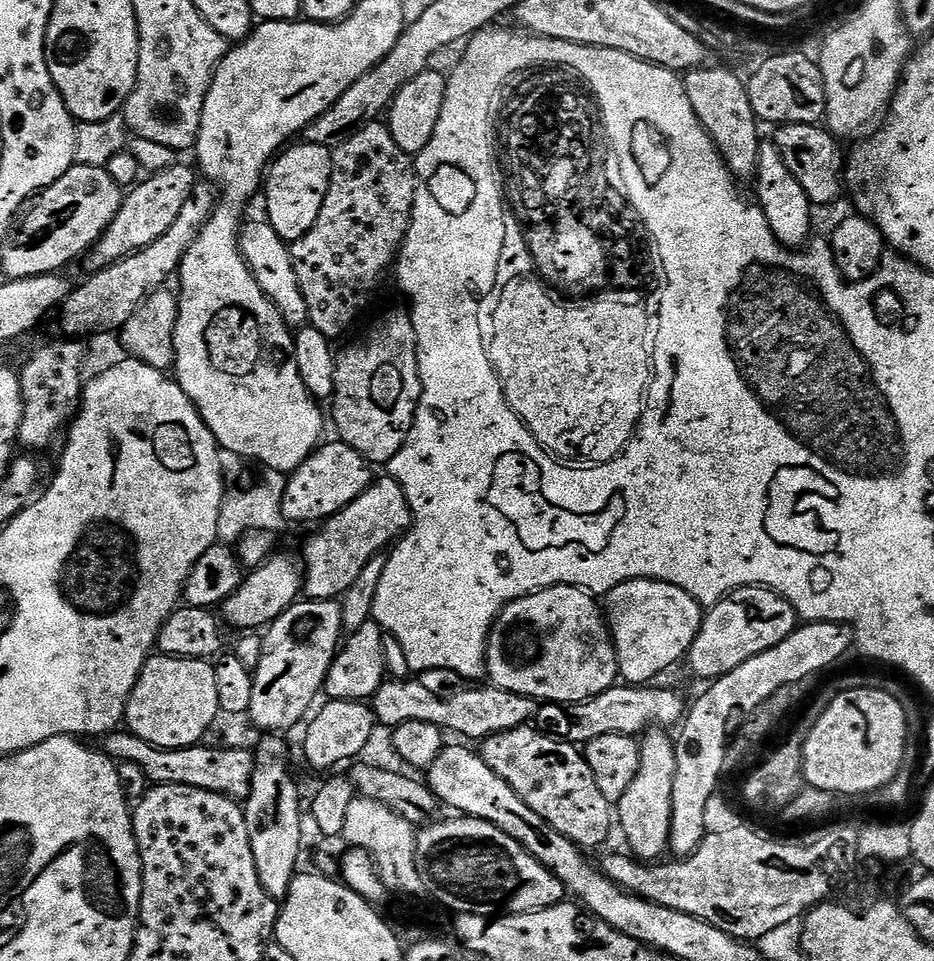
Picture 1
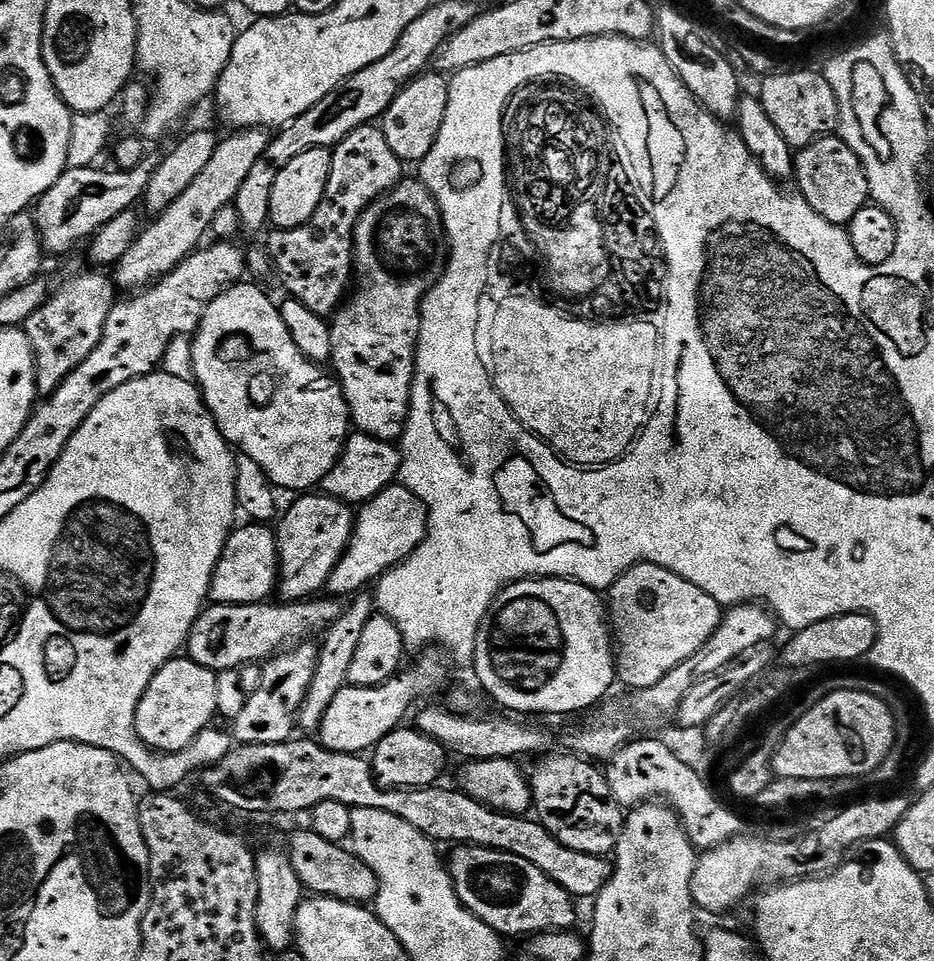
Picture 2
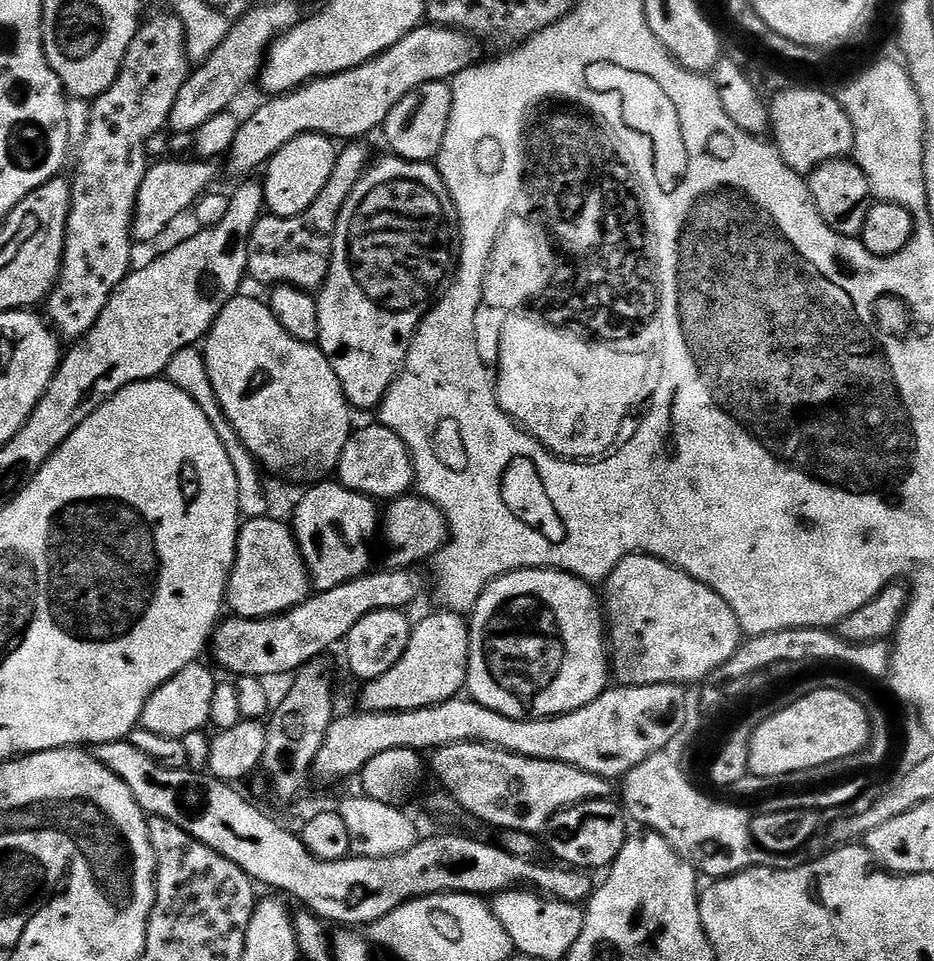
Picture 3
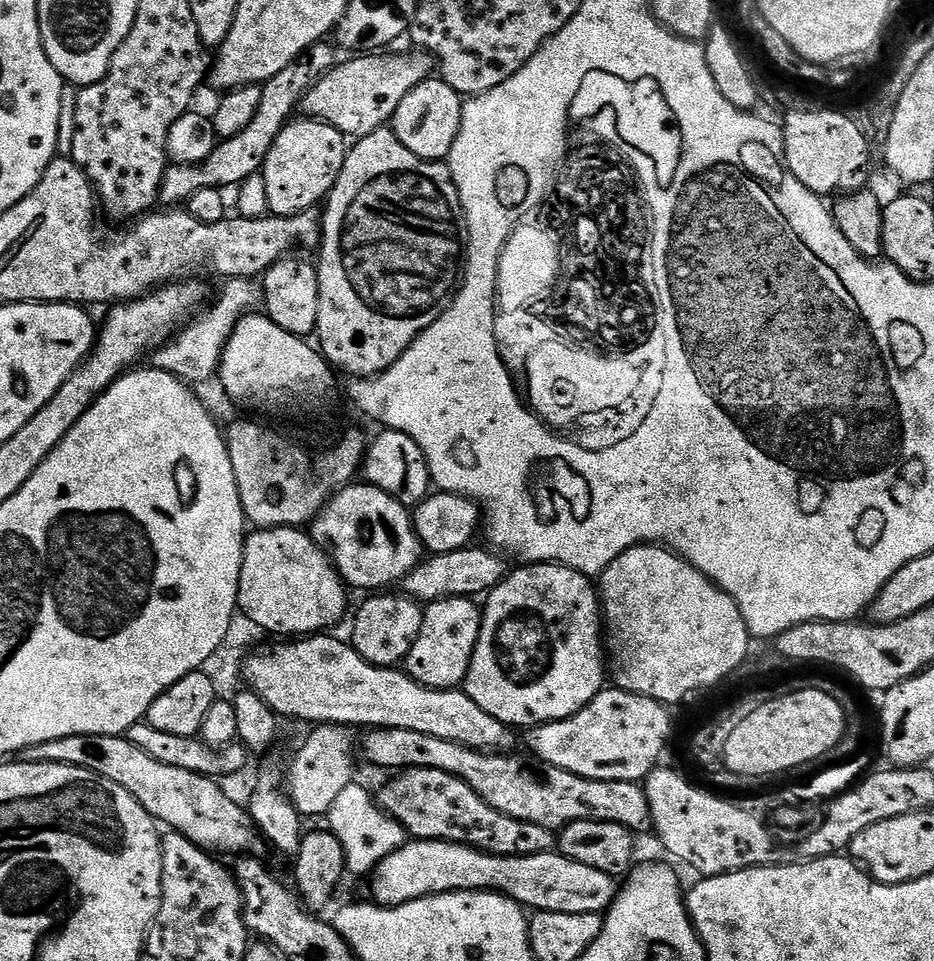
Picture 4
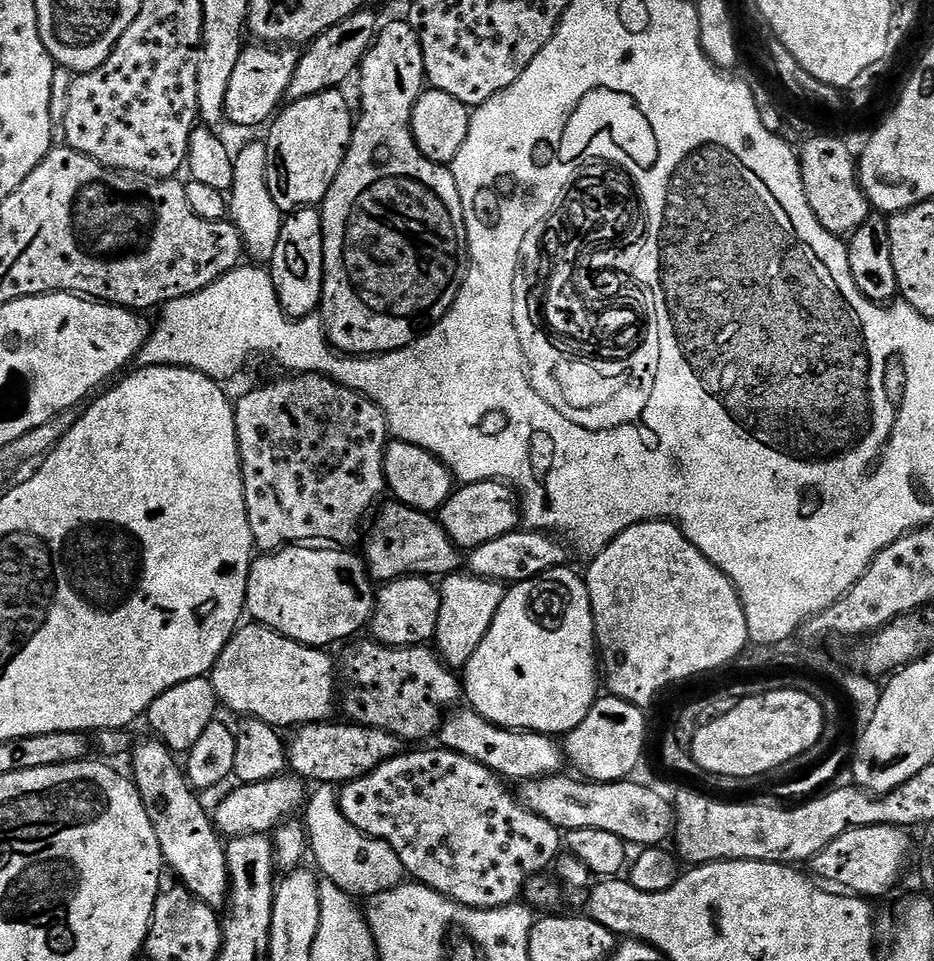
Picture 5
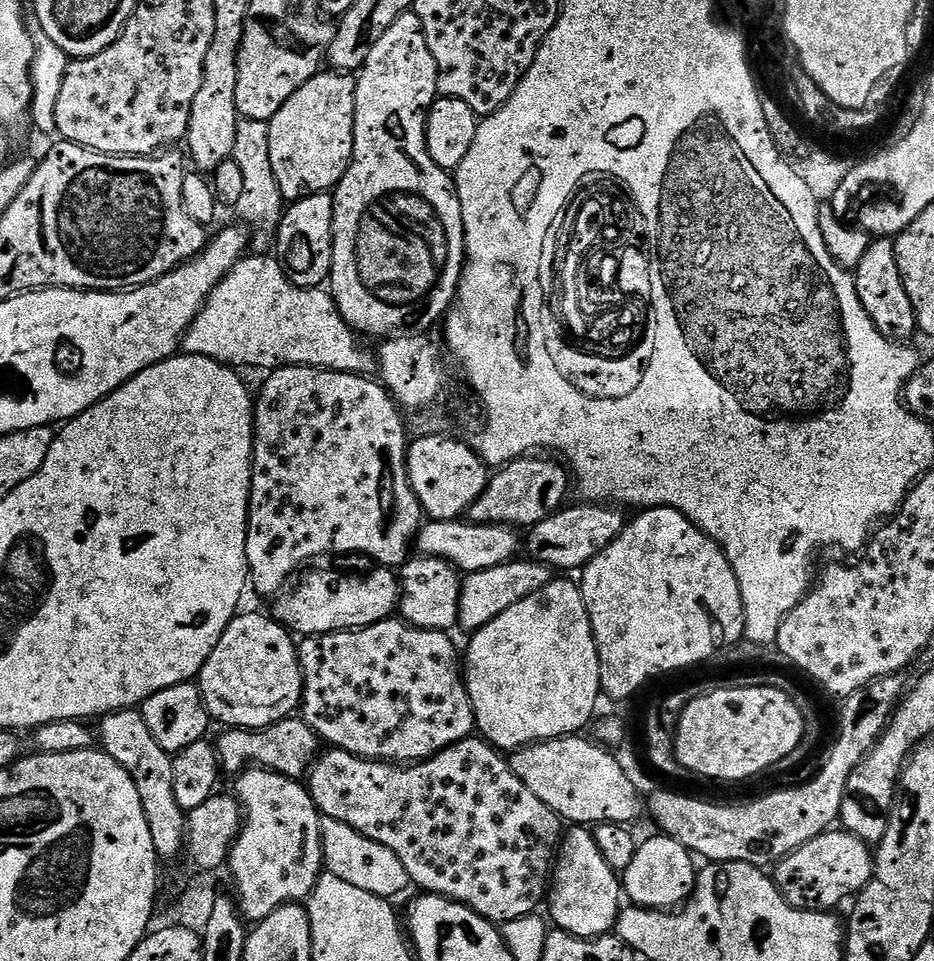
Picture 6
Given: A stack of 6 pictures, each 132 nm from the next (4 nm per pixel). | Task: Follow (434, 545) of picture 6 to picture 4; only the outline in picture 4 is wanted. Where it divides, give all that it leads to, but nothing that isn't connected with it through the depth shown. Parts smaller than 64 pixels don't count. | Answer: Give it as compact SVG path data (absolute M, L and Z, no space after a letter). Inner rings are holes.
M353 482L349 484L347 488L340 489L340 491L328 501L328 505L316 515L316 519L312 521L310 525L310 535L313 542L332 559L332 565L336 567L336 572L344 580L345 585L352 590L361 588L364 594L372 594L377 590L391 589L388 588L391 584L399 585L401 581L403 581L404 576L410 574L410 570L414 570L422 559L422 545L416 533L416 527L412 525L412 512L409 511L405 505L399 504L390 494L386 494L382 489L376 488L367 482Z

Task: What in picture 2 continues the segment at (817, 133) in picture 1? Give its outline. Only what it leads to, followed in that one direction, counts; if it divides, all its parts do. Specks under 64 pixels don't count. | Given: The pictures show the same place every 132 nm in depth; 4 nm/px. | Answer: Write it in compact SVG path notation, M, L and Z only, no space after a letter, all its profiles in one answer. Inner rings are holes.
M829 134L810 142L795 153L795 158L795 187L806 198L808 205L826 218L826 222L847 226L854 214L858 214L858 210L869 203L866 170L858 154L854 154L854 150L850 150L850 146L839 135Z

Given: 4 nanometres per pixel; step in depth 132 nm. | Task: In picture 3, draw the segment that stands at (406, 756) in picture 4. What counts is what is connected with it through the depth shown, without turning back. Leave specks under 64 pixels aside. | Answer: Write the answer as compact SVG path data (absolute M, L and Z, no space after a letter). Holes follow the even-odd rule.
M458 742L450 746L442 746L431 753L432 772L441 784L443 791L452 796L459 809L469 812L476 820L489 824L492 828L500 828L505 832L531 832L540 834L547 829L554 818L554 814L563 808L580 804L583 800L607 800L613 795L613 781L606 776L590 774L581 768L563 764L557 760L539 760L526 758L489 744L475 744L474 742Z

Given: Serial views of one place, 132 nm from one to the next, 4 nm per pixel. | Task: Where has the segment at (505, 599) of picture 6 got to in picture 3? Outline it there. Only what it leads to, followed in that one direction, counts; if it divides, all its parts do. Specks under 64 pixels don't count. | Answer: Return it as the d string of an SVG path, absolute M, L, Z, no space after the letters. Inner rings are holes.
M435 610L429 614L425 620L416 620L410 642L398 658L398 662L382 678L369 680L363 685L360 692L359 707L366 712L405 712L406 710L418 710L419 708L429 708L435 704L441 704L447 700L455 700L465 691L468 683L468 651L470 642L468 634L470 624L459 612L447 610Z

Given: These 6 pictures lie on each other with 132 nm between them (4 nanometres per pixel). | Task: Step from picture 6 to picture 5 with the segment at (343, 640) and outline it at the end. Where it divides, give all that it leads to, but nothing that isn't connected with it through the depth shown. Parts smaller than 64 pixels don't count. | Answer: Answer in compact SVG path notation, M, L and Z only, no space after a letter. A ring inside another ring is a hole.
M364 638L353 639L339 649L341 652L340 656L338 655L338 672L342 677L342 712L344 708L345 714L348 715L345 717L354 724L386 730L401 742L424 740L427 736L435 737L439 733L442 717L457 703L456 699L461 699L461 677L449 668L431 647L395 648L379 644L371 638L360 639Z

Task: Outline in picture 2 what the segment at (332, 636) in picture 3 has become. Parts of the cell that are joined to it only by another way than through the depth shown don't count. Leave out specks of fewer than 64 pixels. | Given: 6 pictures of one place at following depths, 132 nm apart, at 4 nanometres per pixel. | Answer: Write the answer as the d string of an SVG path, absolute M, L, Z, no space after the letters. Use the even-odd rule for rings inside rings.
M309 598L303 602L272 603L209 603L194 622L188 635L187 659L198 662L198 666L206 666L214 673L234 672L248 664L267 662L277 652L291 649L309 638L316 638L327 632L342 611L341 601L336 598Z

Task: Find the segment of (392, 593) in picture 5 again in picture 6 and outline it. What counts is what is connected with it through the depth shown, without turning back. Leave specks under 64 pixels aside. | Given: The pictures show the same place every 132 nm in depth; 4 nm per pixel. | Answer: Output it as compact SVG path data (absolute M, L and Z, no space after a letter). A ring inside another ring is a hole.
M413 555L399 565L400 607L399 615L405 624L412 624L422 630L448 632L455 629L460 617L461 573L453 564L442 558Z

